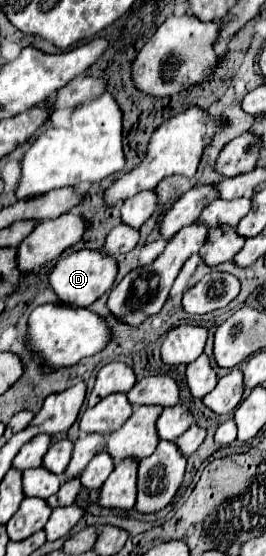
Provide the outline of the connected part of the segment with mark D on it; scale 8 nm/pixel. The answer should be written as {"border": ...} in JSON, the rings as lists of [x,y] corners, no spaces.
{"border":[[[83,249],[59,259],[47,279],[49,279],[49,287],[57,293],[59,303],[69,307],[89,307],[105,291],[111,289],[115,277],[117,277],[117,261],[113,257],[103,255],[101,251]]]}

